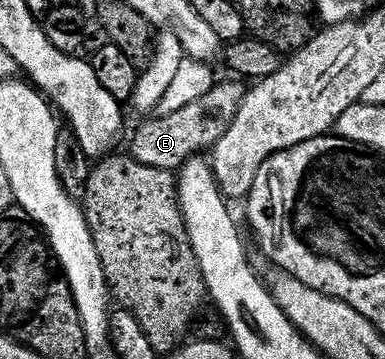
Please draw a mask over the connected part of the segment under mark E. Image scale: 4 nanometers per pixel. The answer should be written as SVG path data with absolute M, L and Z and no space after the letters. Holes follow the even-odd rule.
M219 81L212 86L210 92L192 104L188 104L181 111L154 116L146 121L134 134L129 153L136 162L148 167L163 170L179 171L190 158L211 149L220 141L231 128L234 116L244 103L246 86L243 81ZM244 85L244 86L243 86Z

